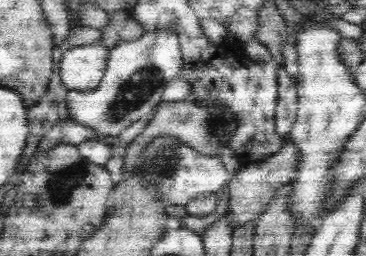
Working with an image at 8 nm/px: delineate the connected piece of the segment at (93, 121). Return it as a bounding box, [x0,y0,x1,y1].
[65,30,180,136]

